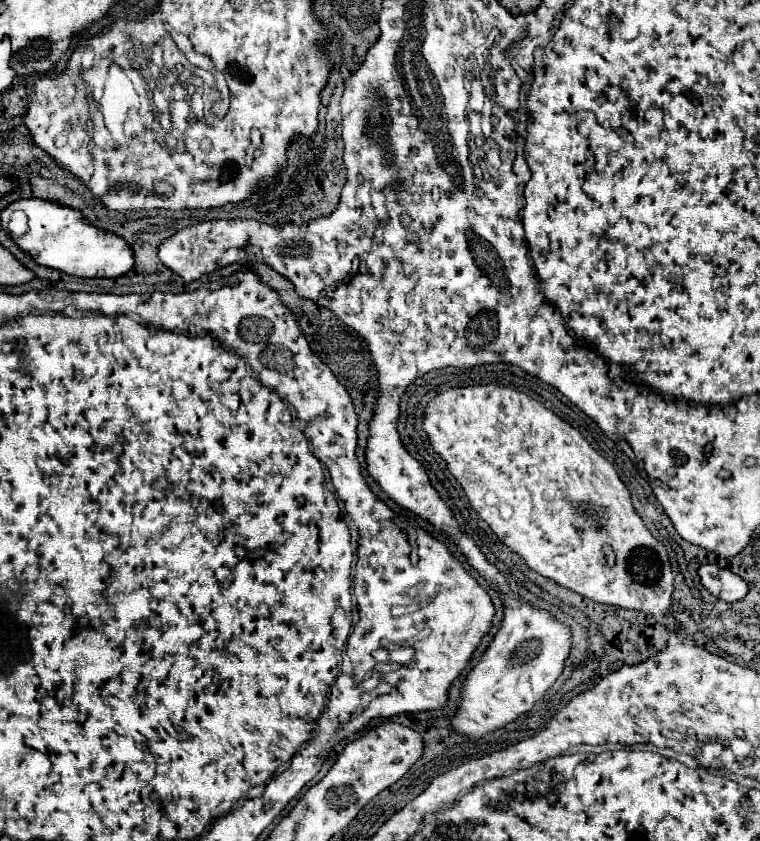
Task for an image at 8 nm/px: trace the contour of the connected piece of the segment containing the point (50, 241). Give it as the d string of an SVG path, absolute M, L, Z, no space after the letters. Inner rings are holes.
M23 198L11 202L3 212L1 212L1 226L7 228L9 224L9 214L15 210L23 210L29 218L29 230L27 234L15 238L15 242L31 254L31 258L43 266L57 268L65 274L81 276L81 278L117 278L133 270L135 266L135 256L131 246L127 244L125 238L99 230L83 218L81 210L41 200L41 198Z

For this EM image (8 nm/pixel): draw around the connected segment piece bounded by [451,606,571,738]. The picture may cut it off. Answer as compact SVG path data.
M515 606L515 624L501 624L481 662L471 670L461 692L461 706L451 718L457 732L471 738L503 728L529 712L561 676L571 652L571 628L551 612L535 606Z

